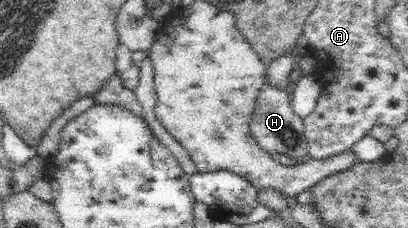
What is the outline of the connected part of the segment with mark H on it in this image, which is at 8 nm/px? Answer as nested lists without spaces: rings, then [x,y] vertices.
[[[266,79],[266,84],[256,99],[256,107],[249,125],[250,135],[258,142],[260,148],[270,155],[280,153],[302,160],[309,156],[309,148],[304,137],[303,117],[294,112],[290,102],[290,89],[272,86]]]

